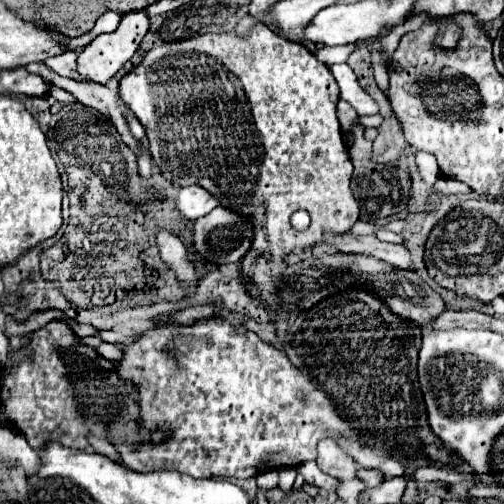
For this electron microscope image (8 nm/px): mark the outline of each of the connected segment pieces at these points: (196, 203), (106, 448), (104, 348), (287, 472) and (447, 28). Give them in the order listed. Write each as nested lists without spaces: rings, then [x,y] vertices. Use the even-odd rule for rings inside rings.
[[[189,185],[189,187],[179,189],[175,197],[175,207],[183,215],[183,219],[193,221],[197,217],[207,215],[213,207],[217,207],[217,199],[213,199],[213,195],[207,195],[203,187]]]
[[[89,439],[89,443],[91,443],[91,447],[97,451],[97,453],[101,453],[101,455],[105,455],[105,457],[109,457],[111,461],[117,461],[117,463],[121,463],[121,459],[119,459],[119,453],[115,451],[115,447],[109,443],[109,441],[103,441],[103,439]]]
[[[103,342],[100,346],[96,348],[99,355],[105,357],[106,359],[113,361],[120,361],[123,358],[123,352],[116,344],[110,344]]]
[[[285,467],[285,469],[277,469],[277,473],[279,473],[279,487],[283,489],[283,491],[287,491],[287,489],[291,489],[293,487],[293,481],[295,481],[295,469],[291,467]]]
[[[445,23],[441,27],[441,35],[435,39],[435,43],[439,43],[439,47],[443,47],[443,49],[453,49],[457,45],[457,33],[459,33],[455,29],[457,29],[455,25]]]

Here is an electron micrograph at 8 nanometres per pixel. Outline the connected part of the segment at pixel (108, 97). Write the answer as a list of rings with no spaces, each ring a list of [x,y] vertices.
[[[29,63],[25,67],[29,73],[35,73],[35,75],[43,75],[43,79],[47,79],[51,85],[55,87],[61,87],[65,89],[67,93],[71,93],[79,103],[87,105],[87,107],[93,107],[97,111],[101,111],[103,115],[107,115],[117,131],[123,135],[123,141],[135,151],[137,149],[137,139],[129,133],[127,129],[127,123],[125,123],[125,107],[119,99],[119,95],[115,91],[111,91],[109,87],[105,85],[99,85],[99,83],[93,83],[93,81],[75,81],[75,79],[67,79],[67,77],[61,77],[61,75],[55,75],[49,67],[45,67],[43,63]]]

